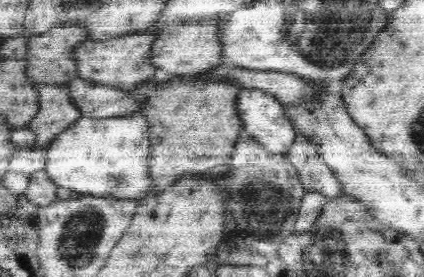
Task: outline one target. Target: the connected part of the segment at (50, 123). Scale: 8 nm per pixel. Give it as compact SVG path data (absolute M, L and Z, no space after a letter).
M70 83L39 84L40 109L29 123L38 137L38 146L49 145L77 119L82 112L74 103Z

